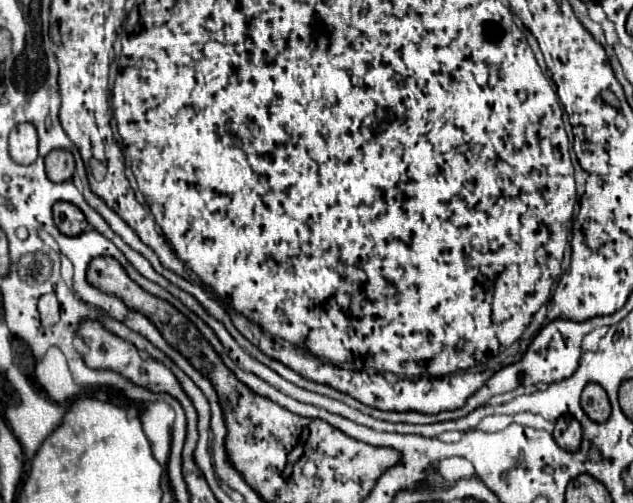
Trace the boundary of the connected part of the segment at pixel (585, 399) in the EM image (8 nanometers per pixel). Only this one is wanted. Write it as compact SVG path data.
M595 382L585 386L585 390L581 394L581 406L583 406L585 414L595 422L605 422L611 414L611 404L607 398L607 392Z

